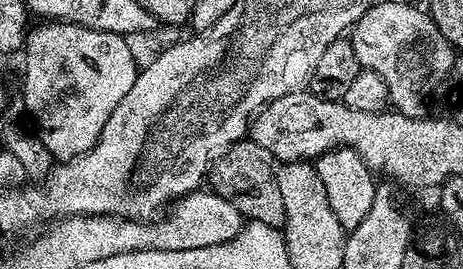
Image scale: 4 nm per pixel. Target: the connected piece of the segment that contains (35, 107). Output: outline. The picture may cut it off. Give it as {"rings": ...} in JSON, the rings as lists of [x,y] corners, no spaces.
{"rings":[[[49,19],[37,24],[26,32],[23,46],[23,53],[26,53],[23,109],[28,116],[29,113],[33,116],[32,124],[43,147],[51,151],[54,159],[64,163],[95,147],[107,119],[111,119],[111,111],[115,111],[115,107],[119,107],[119,99],[131,91],[139,72],[139,64],[133,58],[132,47],[125,42],[128,40],[122,34],[104,33],[98,29],[72,25],[69,21]]]}

